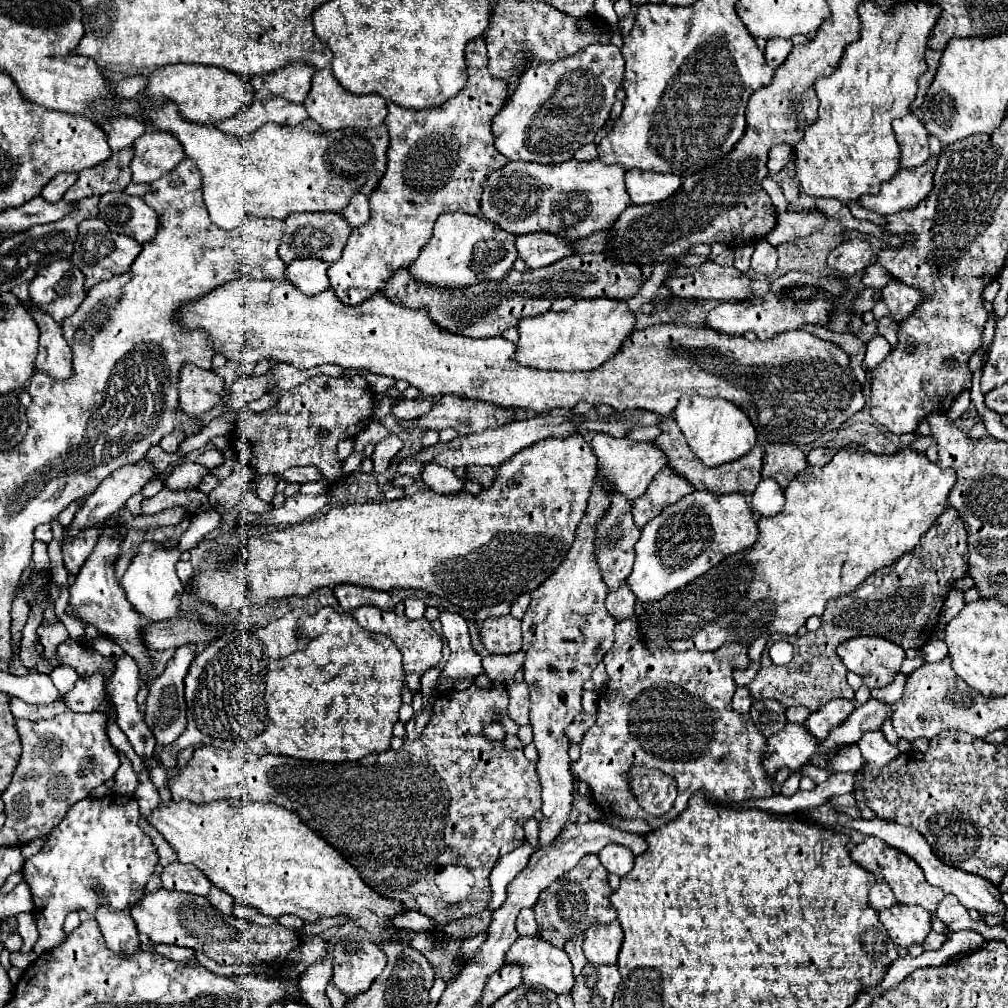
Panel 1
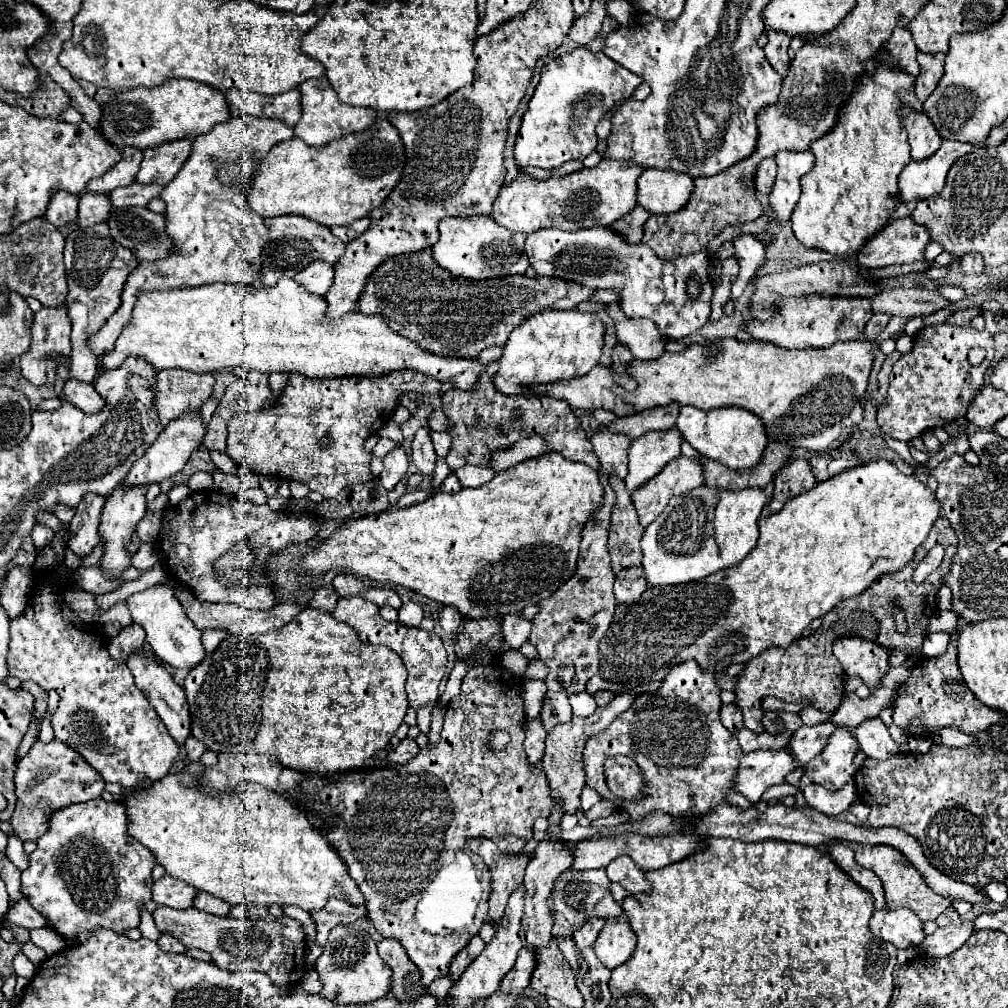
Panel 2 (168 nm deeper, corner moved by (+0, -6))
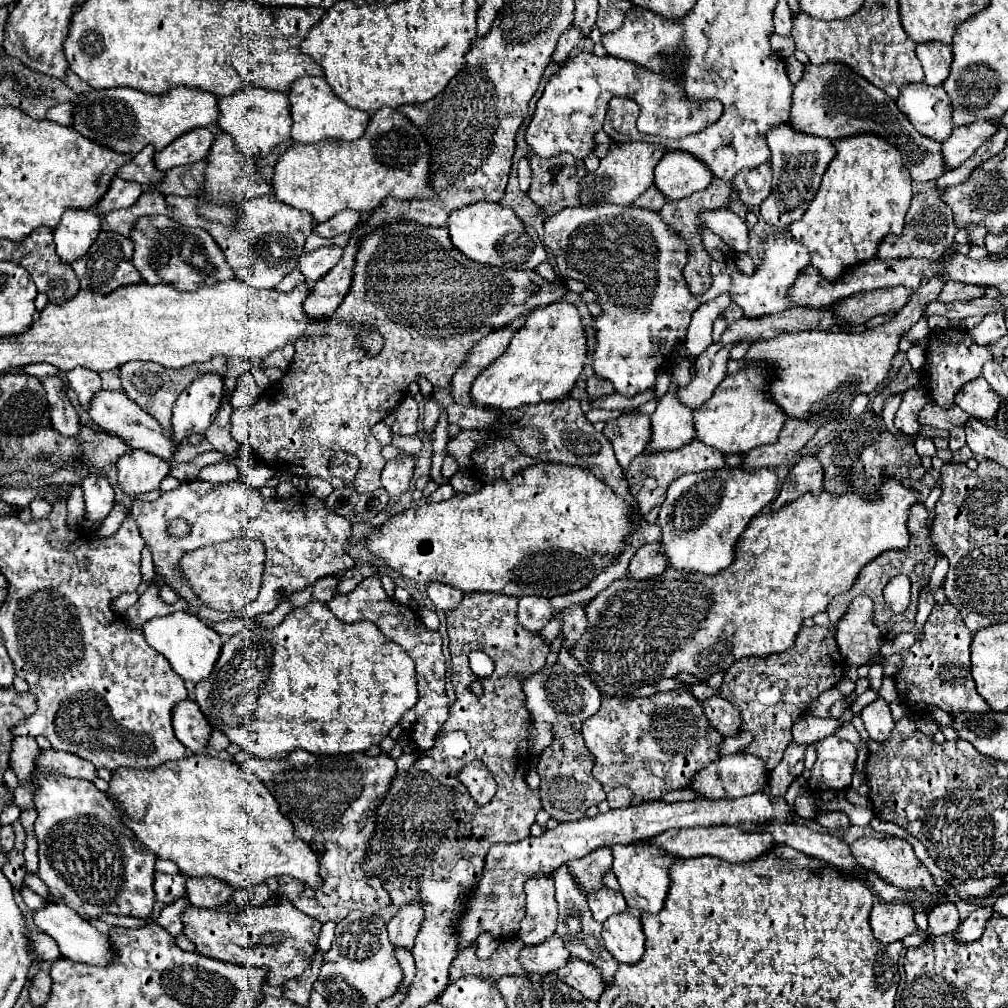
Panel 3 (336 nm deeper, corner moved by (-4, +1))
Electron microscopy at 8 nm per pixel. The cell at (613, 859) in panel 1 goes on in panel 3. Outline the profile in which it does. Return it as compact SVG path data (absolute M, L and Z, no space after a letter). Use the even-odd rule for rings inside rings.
M639 842L629 846L613 846L613 872L617 876L617 882L621 886L621 892L629 904L629 910L637 914L657 914L663 910L667 892L669 892L669 868L677 858L667 854L655 844Z

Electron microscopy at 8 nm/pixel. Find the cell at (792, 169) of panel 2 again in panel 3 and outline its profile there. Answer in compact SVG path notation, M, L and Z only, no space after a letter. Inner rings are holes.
M781 124L773 130L769 130L767 146L771 150L771 170L773 170L773 182L771 182L771 194L769 198L759 206L761 218L779 228L787 228L791 222L799 220L805 210L809 208L809 202L815 198L821 178L827 170L827 164L835 158L835 146L827 138L817 138L811 134L801 134L799 130L793 130L789 124Z

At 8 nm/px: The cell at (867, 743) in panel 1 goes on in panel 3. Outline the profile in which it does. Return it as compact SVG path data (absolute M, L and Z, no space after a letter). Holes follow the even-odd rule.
M877 698L875 702L871 702L863 708L861 720L869 732L869 738L875 742L885 742L895 728L889 704L883 698Z

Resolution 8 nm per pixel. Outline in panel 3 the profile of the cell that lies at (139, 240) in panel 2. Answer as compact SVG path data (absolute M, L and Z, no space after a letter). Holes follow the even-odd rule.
M147 216L147 218L139 218L137 226L133 228L131 240L135 244L133 266L141 272L147 284L165 282L177 290L191 292L199 288L201 284L211 286L211 284L227 282L235 278L233 268L225 262L221 248L203 228L185 228L167 216ZM161 252L169 252L169 260L165 264L159 262L157 258Z

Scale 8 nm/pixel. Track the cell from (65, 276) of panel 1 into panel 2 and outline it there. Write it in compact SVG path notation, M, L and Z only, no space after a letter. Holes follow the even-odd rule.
M59 305L57 309L49 309L49 307L39 309L39 311L35 313L35 317L33 317L33 327L31 327L31 331L33 331L31 349L29 349L29 353L23 355L21 361L19 361L21 373L23 373L23 377L29 379L33 385L53 383L61 359L63 359L63 357L69 357L69 353L71 353L71 341L69 341L71 321L69 321L69 317L67 317L65 305Z

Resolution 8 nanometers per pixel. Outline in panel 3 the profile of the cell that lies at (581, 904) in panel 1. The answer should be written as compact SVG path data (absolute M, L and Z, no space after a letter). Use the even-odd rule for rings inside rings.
M593 850L593 854L587 854L577 862L567 862L567 866L577 884L581 886L581 890L589 894L603 886L601 878L607 870L611 870L611 862L611 850Z

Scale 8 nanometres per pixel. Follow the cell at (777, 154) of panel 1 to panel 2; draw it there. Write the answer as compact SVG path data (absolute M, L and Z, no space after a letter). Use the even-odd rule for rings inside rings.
M767 157L759 163L757 175L755 175L755 187L759 193L771 193L775 183L775 173L777 173L777 163L773 157Z

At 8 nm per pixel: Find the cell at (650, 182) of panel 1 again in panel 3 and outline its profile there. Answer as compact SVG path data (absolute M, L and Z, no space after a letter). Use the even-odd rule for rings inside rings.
M685 150L667 152L655 166L655 186L669 198L681 200L705 190L713 180L711 170Z

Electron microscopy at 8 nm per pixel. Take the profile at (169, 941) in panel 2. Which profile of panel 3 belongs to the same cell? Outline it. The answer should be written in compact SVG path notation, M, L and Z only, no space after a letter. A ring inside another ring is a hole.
M187 898L177 900L175 904L169 904L161 910L157 922L171 934L171 936L179 936L183 932L183 922L181 922L181 910L185 910L185 906L189 906Z

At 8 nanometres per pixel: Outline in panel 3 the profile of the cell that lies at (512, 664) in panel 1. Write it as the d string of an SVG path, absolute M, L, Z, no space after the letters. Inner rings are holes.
M551 618L551 620L545 624L545 628L541 630L541 634L543 634L547 640L555 640L555 638L559 636L559 632L561 632L561 620L559 620L559 618Z

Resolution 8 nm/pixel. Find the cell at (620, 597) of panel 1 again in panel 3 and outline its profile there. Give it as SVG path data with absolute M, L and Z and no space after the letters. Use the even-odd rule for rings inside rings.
M645 544L641 546L629 562L629 576L635 580L659 576L665 570L665 558L661 558L661 544Z

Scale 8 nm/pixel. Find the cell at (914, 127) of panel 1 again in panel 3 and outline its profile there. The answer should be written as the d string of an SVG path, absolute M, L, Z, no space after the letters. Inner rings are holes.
M925 82L903 86L897 106L921 134L937 142L943 142L953 130L953 110L943 86L929 86Z

